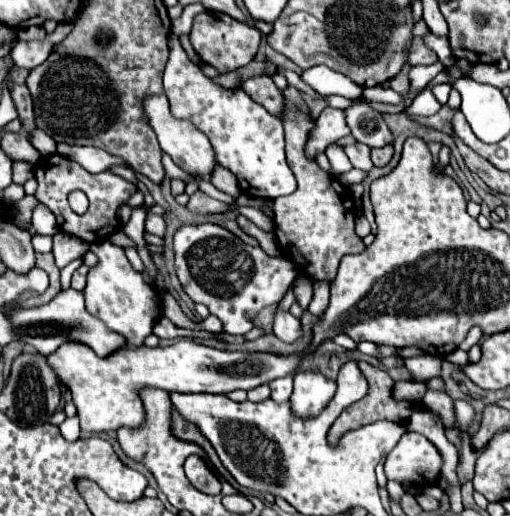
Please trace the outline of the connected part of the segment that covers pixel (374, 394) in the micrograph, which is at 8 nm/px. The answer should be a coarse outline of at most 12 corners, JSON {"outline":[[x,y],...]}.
{"outline":[[358,361],[364,399],[336,419],[330,441],[362,425],[406,423],[416,405],[392,397],[386,371]]}

